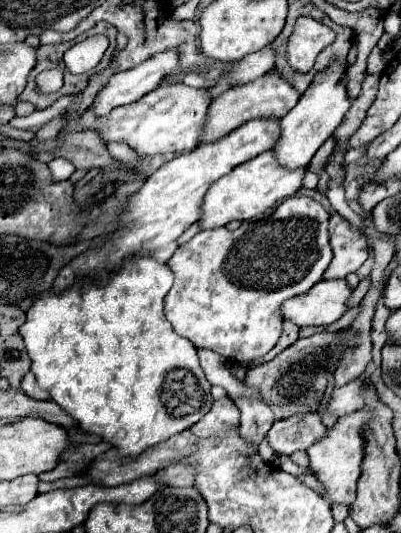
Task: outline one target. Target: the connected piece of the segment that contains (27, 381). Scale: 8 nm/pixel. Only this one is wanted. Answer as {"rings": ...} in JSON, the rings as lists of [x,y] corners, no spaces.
{"rings":[[[28,372],[28,374],[22,378],[21,389],[26,395],[36,400],[51,399],[48,391],[42,390],[38,387],[36,384],[36,378],[34,378],[34,374],[32,374],[32,372]]]}

